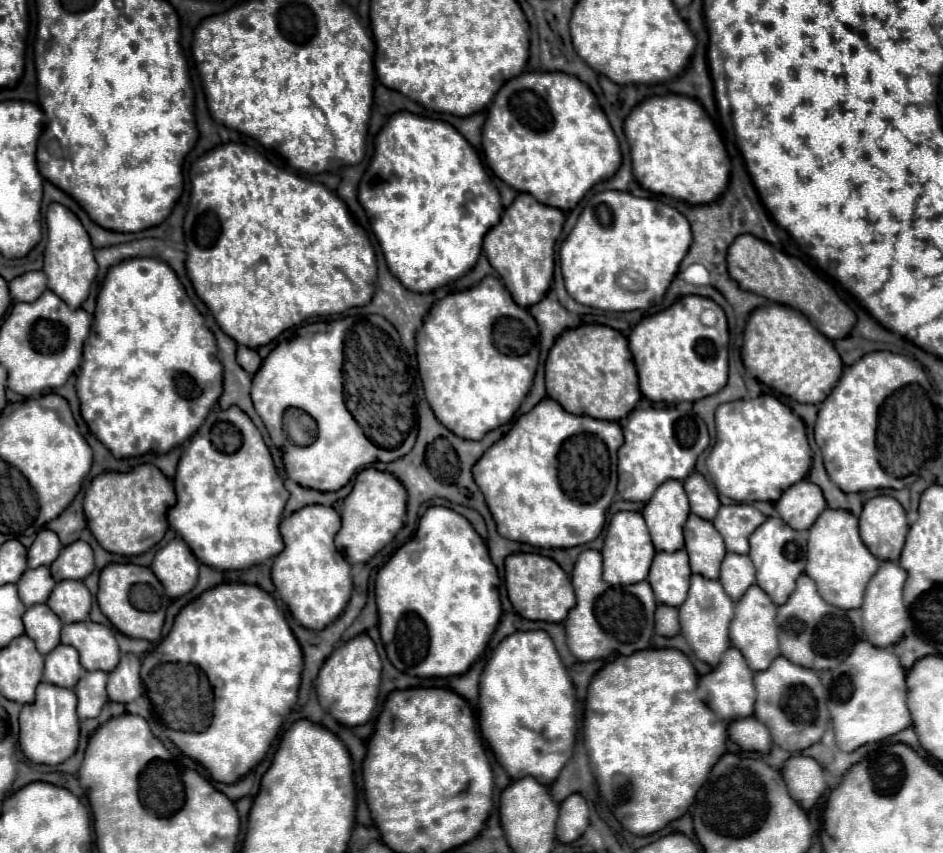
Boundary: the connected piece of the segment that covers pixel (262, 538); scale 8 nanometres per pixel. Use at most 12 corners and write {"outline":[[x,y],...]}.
{"outline":[[238,407],[184,447],[168,523],[200,563],[282,551],[290,493]]}

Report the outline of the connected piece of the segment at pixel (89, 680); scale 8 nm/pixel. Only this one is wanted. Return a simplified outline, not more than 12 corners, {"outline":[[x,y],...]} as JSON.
{"outline":[[84,673],[78,695],[80,721],[98,717],[106,697],[106,673]]}

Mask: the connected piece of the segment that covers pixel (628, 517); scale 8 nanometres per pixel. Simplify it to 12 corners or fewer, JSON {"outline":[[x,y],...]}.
{"outline":[[618,511],[606,529],[604,579],[646,579],[654,545],[644,517]]}

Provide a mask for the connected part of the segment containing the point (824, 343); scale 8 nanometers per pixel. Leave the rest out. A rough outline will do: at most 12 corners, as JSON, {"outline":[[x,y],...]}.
{"outline":[[796,309],[752,311],[746,371],[798,403],[822,403],[842,359]]}

